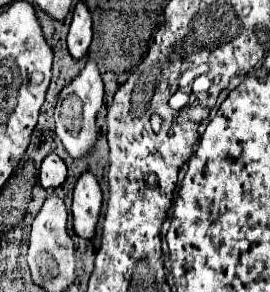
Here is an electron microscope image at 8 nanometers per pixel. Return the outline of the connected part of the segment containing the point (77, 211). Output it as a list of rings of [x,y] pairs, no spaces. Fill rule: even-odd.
[[[86,172],[80,176],[74,188],[74,200],[72,200],[72,218],[74,218],[74,232],[80,238],[92,240],[96,234],[96,224],[100,218],[102,208],[102,190],[92,176],[92,172]]]

